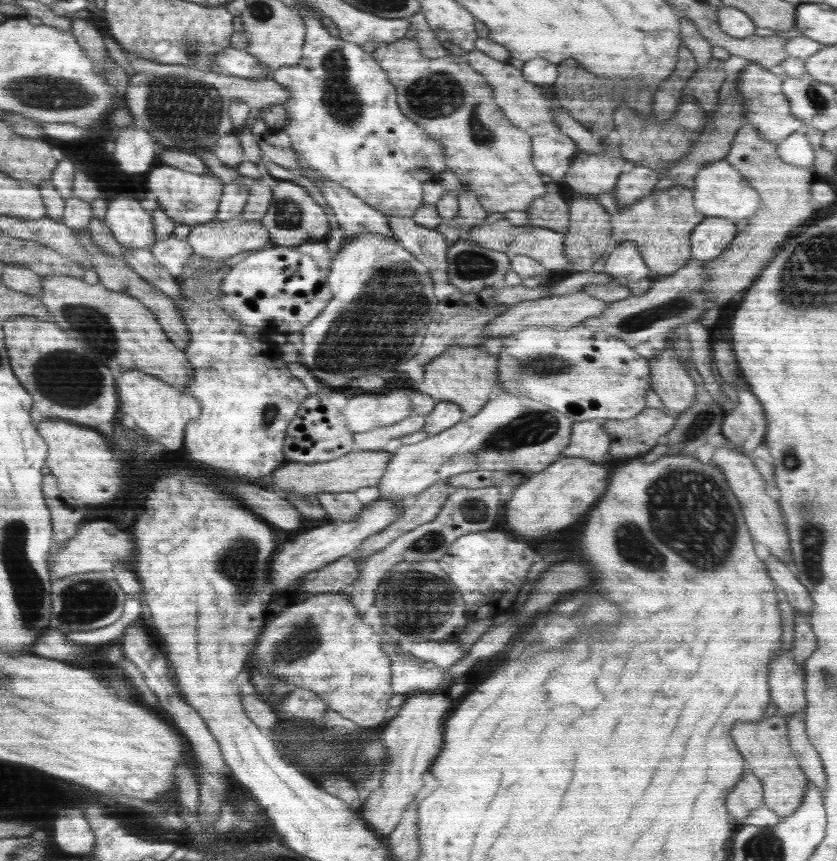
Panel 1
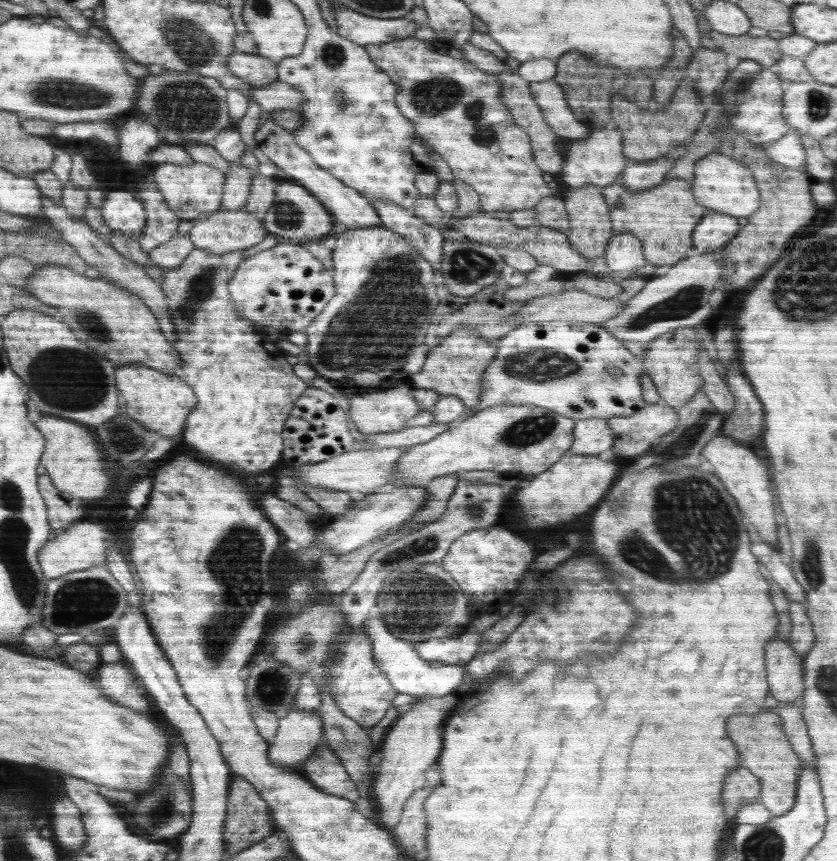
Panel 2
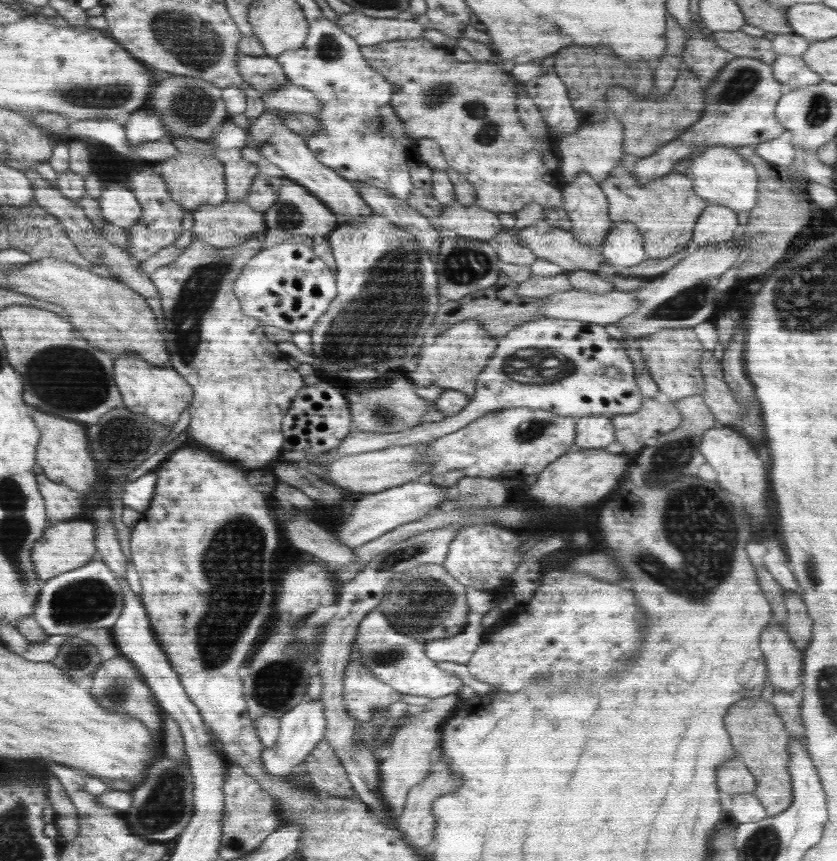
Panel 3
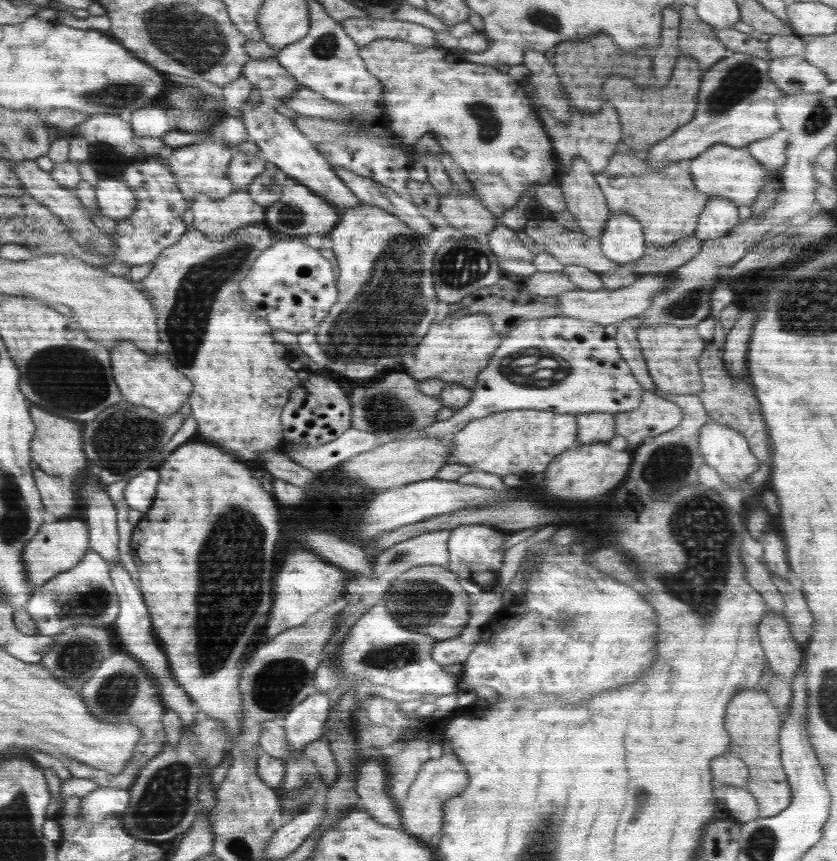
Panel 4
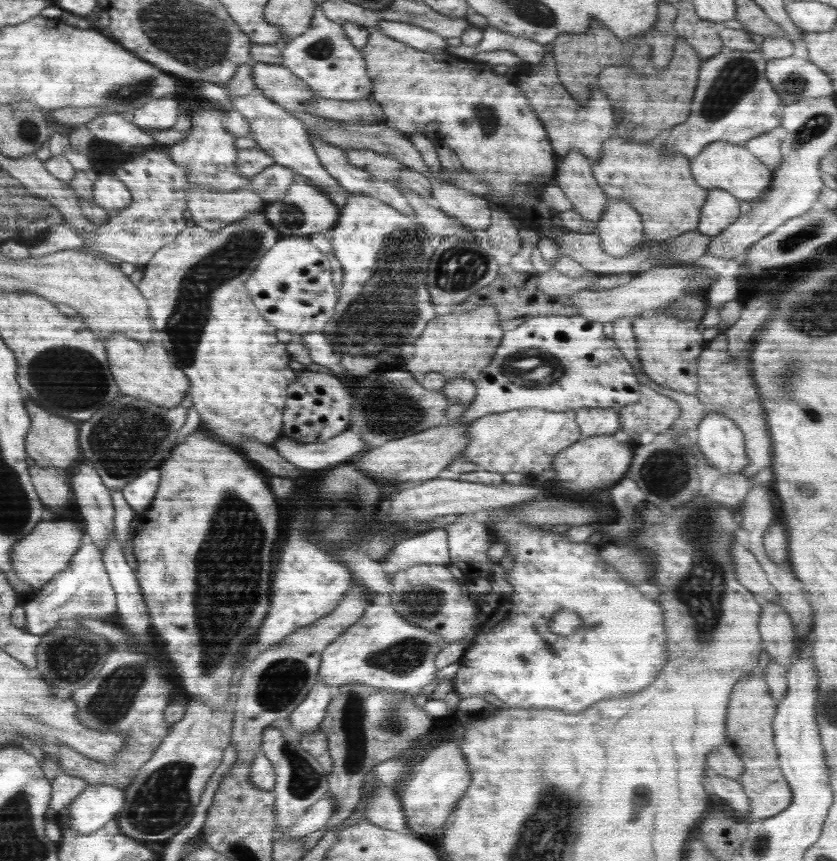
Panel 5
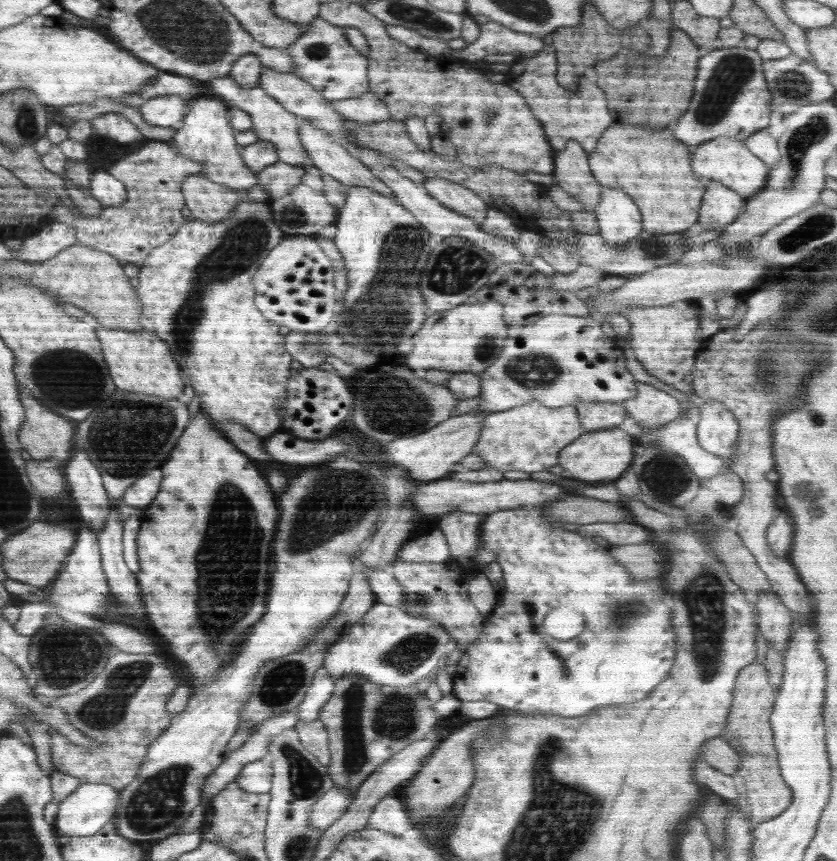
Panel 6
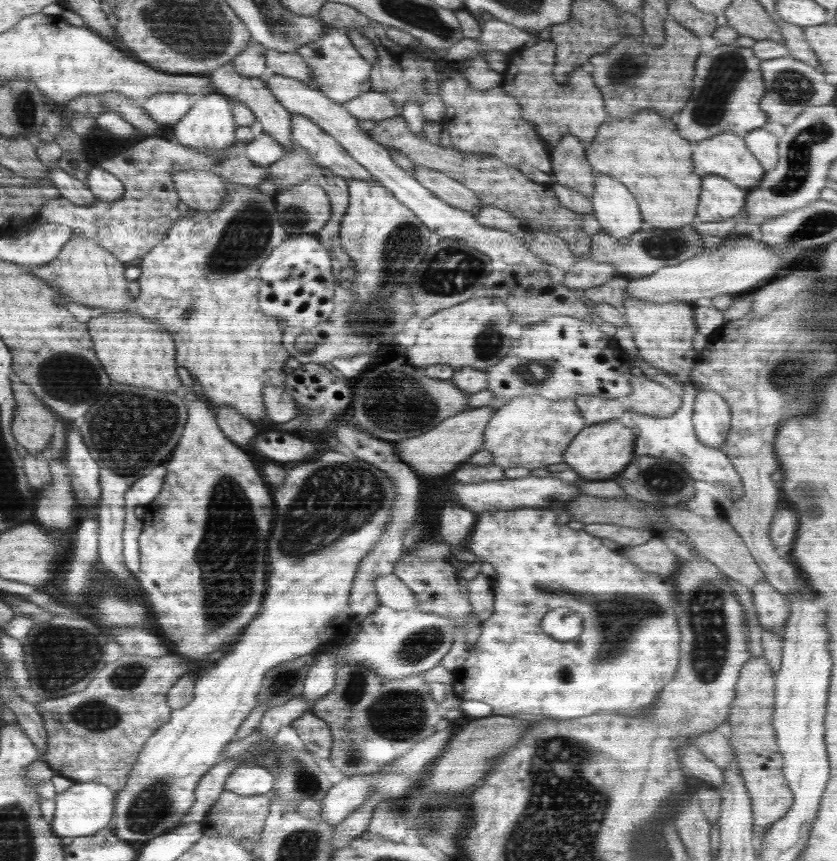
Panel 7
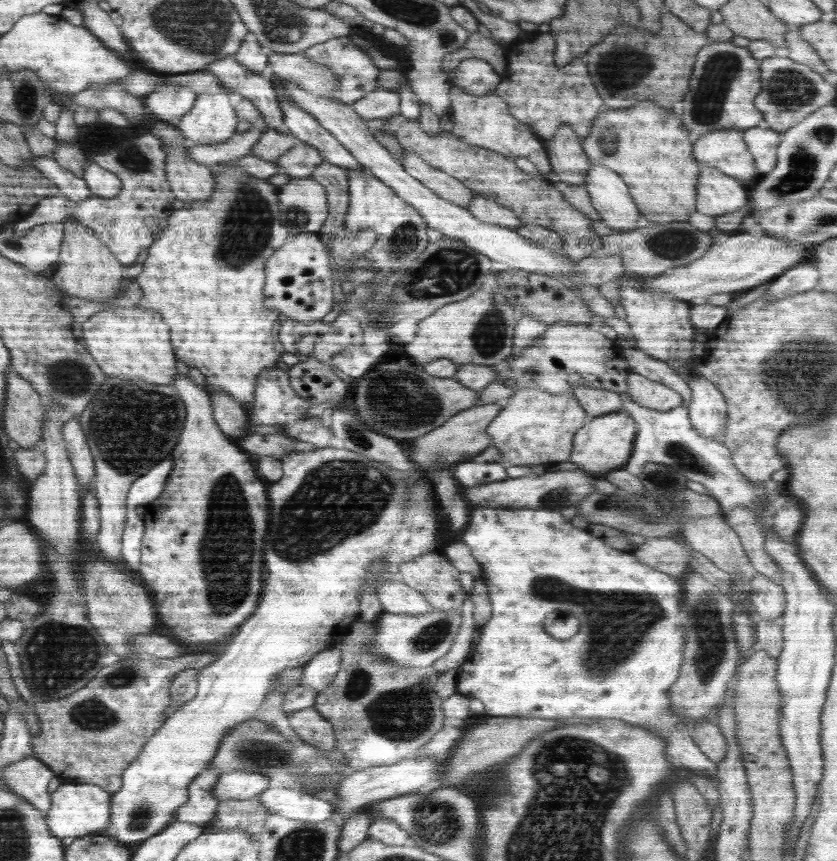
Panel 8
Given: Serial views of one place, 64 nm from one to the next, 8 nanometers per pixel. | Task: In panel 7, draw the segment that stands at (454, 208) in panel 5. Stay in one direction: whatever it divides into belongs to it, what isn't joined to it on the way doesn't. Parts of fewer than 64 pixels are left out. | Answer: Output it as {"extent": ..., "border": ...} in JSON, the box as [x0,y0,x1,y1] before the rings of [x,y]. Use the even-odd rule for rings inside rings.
{"extent":[412,164,484,217],"border":[[[412,164],[412,167],[414,167],[412,176],[440,200],[464,212],[470,212],[475,217],[480,212],[484,203],[461,182],[420,164]]]}

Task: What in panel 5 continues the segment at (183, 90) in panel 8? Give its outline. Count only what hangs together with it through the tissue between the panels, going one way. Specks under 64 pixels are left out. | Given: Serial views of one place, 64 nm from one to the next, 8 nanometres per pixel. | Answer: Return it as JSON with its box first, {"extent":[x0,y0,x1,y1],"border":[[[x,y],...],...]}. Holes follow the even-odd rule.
{"extent":[131,95,181,131],"border":[[[174,95],[154,99],[134,111],[131,123],[143,131],[166,130],[178,122],[181,108],[181,100]]]}

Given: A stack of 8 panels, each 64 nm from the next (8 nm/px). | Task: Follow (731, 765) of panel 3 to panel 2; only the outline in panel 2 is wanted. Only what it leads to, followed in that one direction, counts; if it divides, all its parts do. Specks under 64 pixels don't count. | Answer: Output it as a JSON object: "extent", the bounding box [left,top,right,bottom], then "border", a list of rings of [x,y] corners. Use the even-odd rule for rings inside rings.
{"extent":[724,768,760,811],"border":[[[738,768],[724,780],[724,802],[732,807],[732,810],[740,811],[745,805],[759,799],[760,779],[750,773],[746,768]]]}

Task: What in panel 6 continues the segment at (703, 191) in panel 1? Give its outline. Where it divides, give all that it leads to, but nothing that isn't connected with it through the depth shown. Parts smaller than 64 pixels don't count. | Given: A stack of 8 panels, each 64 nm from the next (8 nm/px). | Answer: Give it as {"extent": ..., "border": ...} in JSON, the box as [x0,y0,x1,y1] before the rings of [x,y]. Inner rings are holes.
{"extent":[691,136,770,200],"border":[[[728,136],[708,140],[696,146],[691,154],[691,166],[694,174],[701,179],[705,187],[708,182],[718,182],[732,188],[745,200],[760,192],[760,188],[764,188],[770,169],[766,163],[754,156],[742,141]]]}

